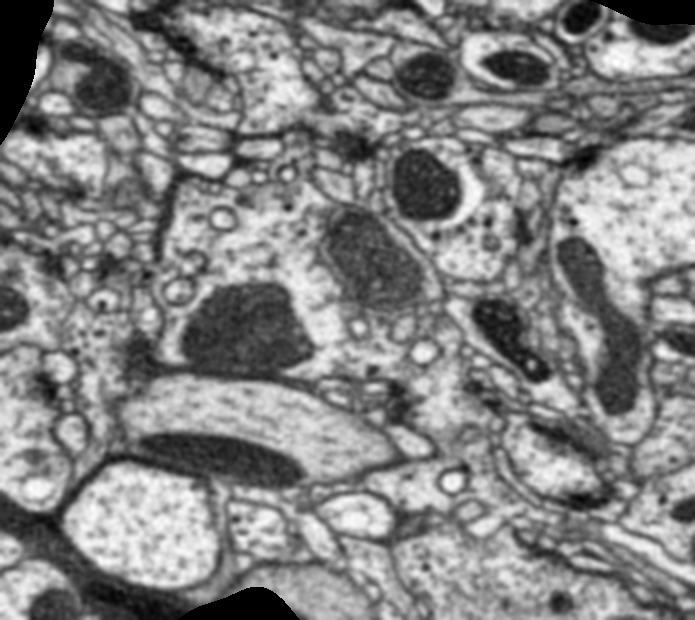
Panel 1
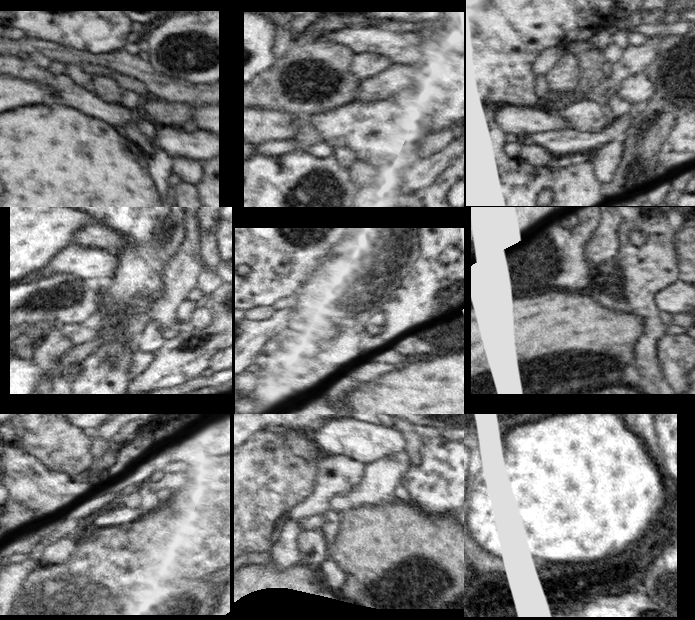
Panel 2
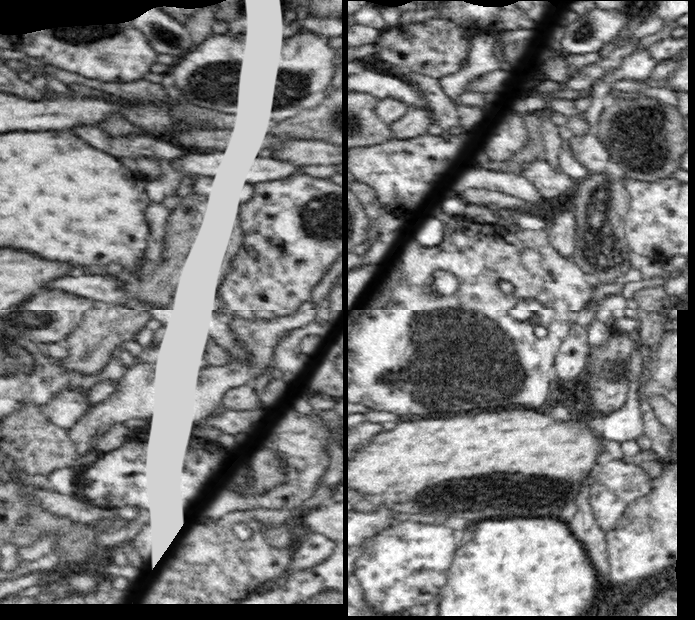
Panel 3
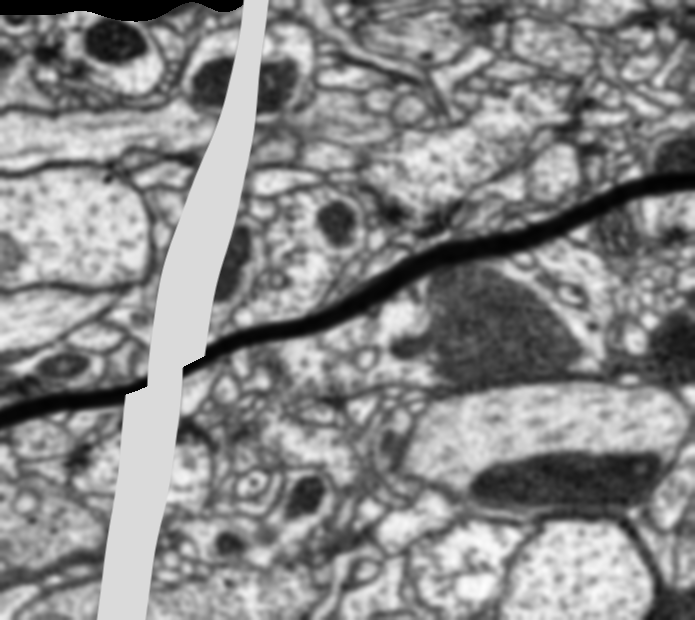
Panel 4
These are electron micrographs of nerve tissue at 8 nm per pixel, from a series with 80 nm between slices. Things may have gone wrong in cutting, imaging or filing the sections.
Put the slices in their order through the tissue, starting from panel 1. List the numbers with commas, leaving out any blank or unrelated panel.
1, 2, 3, 4

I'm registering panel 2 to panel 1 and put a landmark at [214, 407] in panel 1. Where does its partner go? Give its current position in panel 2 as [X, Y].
[525, 330]

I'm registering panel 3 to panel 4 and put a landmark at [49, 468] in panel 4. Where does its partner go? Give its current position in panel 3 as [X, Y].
[52, 478]

